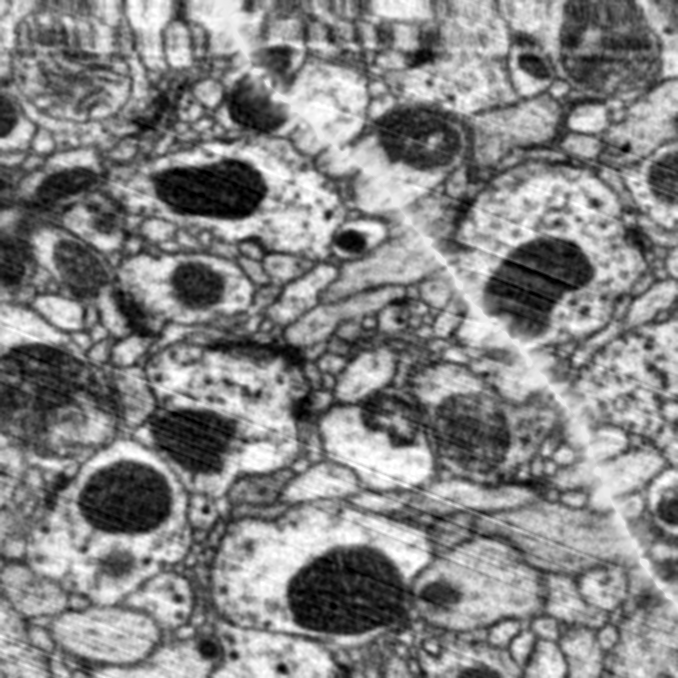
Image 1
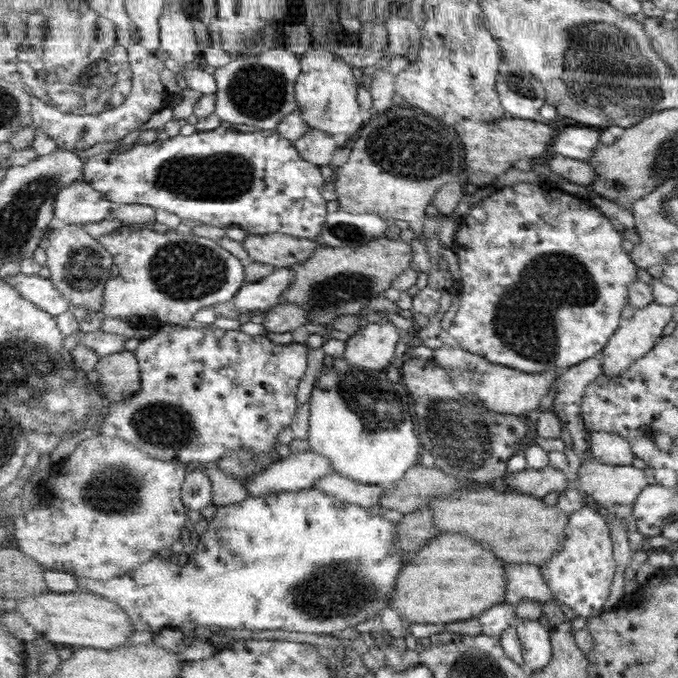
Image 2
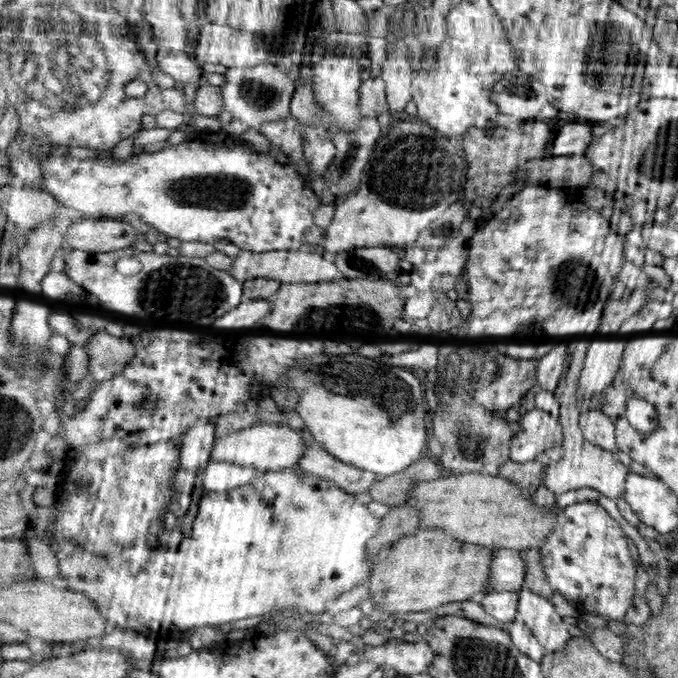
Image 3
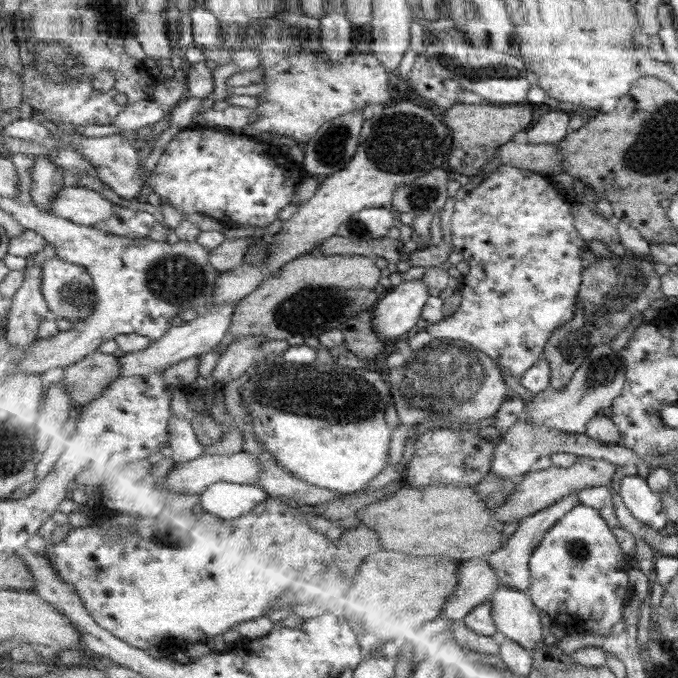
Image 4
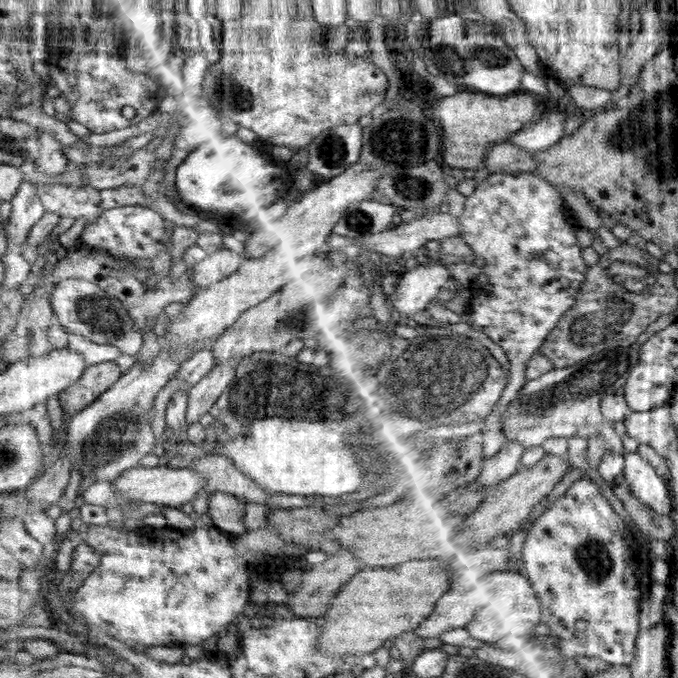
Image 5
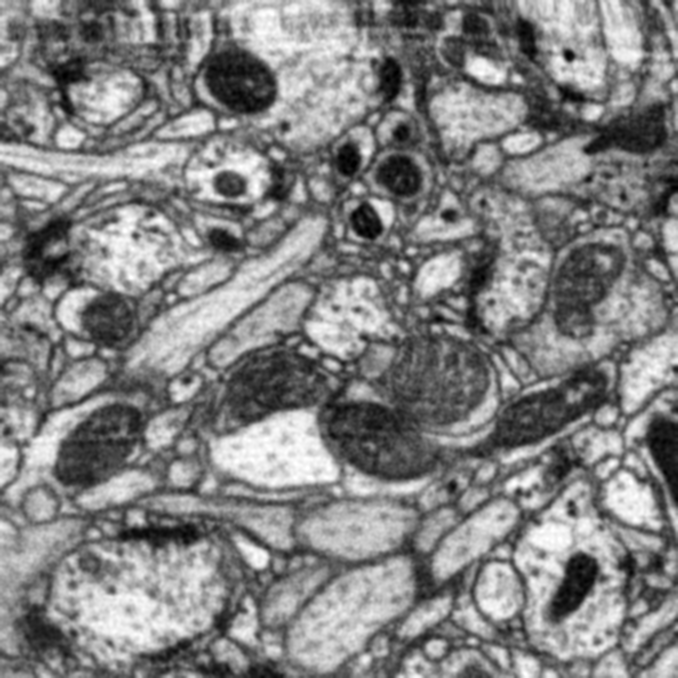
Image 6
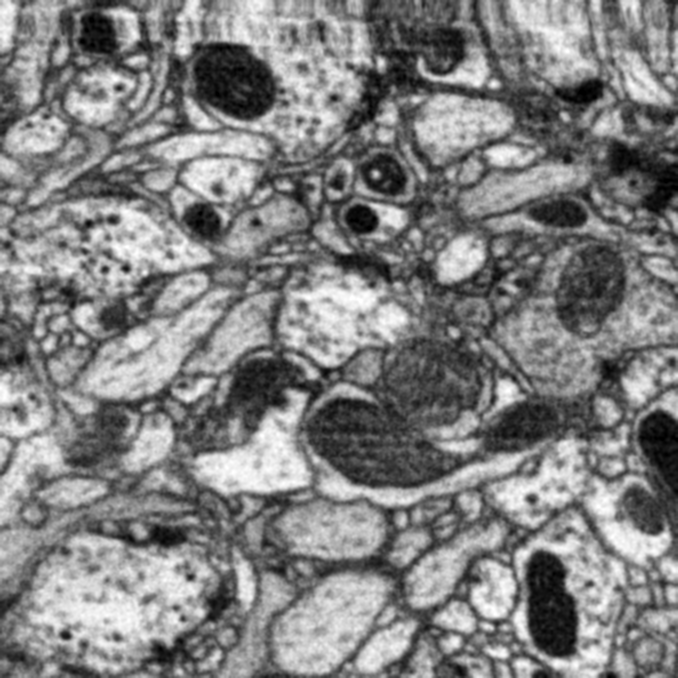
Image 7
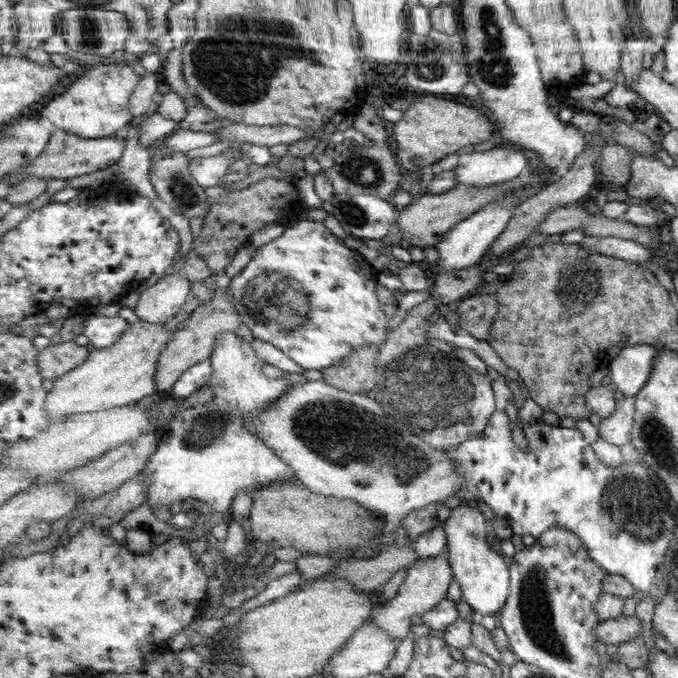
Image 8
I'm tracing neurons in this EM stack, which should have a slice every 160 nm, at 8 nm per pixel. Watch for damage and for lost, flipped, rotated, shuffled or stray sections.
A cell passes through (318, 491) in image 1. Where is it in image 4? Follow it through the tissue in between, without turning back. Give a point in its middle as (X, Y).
(195, 477)

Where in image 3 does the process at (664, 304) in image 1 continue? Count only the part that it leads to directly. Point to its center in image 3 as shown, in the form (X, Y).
(606, 353)

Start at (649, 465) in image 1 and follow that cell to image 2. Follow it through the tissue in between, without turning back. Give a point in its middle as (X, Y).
(616, 487)

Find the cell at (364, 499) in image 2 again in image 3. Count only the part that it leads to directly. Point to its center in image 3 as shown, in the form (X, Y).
(354, 480)

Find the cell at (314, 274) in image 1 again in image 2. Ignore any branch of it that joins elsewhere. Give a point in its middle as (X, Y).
(263, 296)

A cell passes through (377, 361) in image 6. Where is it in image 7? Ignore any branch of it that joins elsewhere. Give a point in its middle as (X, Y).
(367, 369)

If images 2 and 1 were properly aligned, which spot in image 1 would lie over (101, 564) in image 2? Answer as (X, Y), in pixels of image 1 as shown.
(111, 576)

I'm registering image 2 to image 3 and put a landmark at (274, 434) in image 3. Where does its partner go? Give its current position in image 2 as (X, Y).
(272, 457)

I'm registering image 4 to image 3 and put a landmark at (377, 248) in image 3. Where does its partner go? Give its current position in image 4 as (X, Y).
(369, 212)

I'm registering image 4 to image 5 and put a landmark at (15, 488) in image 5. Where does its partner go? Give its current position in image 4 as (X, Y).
(14, 486)

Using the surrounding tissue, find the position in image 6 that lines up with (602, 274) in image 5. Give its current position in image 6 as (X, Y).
(581, 263)

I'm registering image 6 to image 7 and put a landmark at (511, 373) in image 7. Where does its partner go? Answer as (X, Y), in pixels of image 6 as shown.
(511, 368)

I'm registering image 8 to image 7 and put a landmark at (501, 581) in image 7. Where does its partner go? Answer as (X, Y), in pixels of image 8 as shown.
(502, 584)

